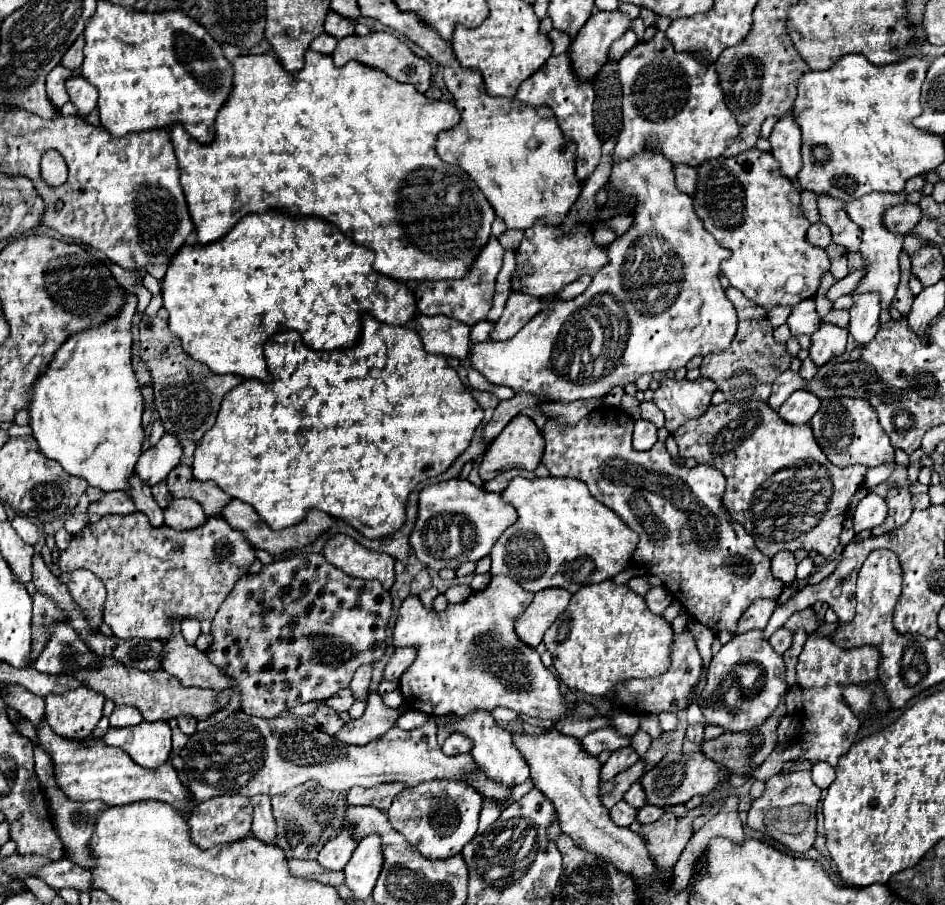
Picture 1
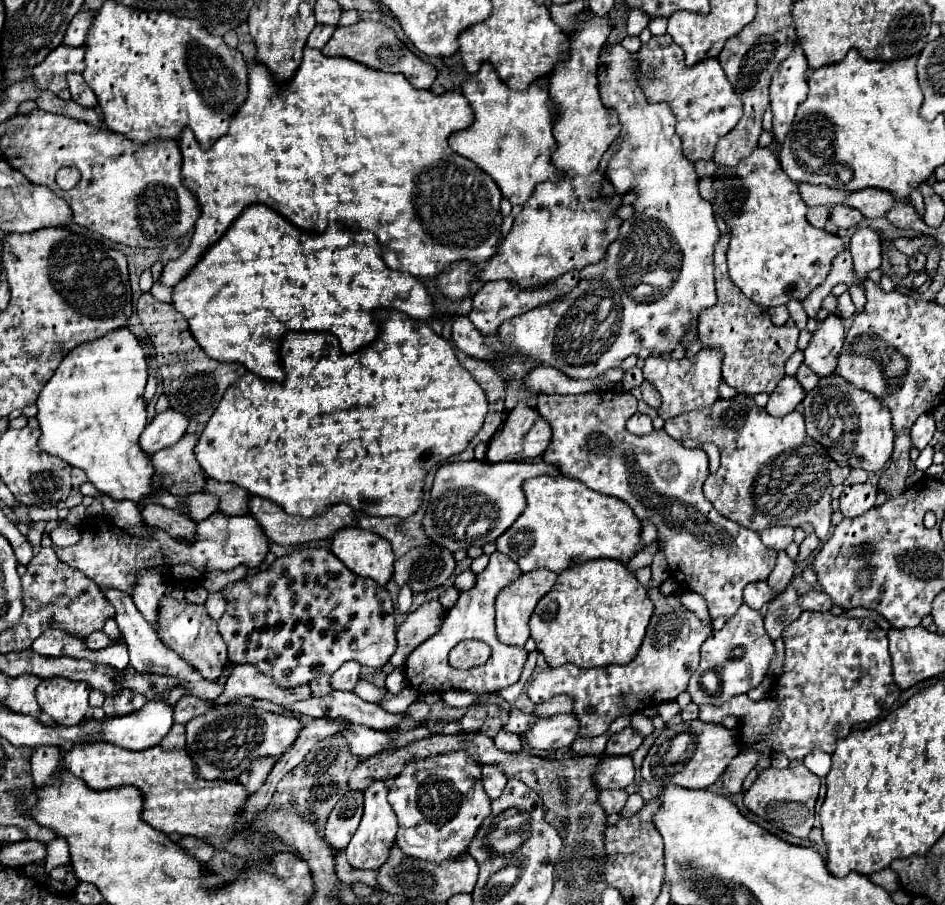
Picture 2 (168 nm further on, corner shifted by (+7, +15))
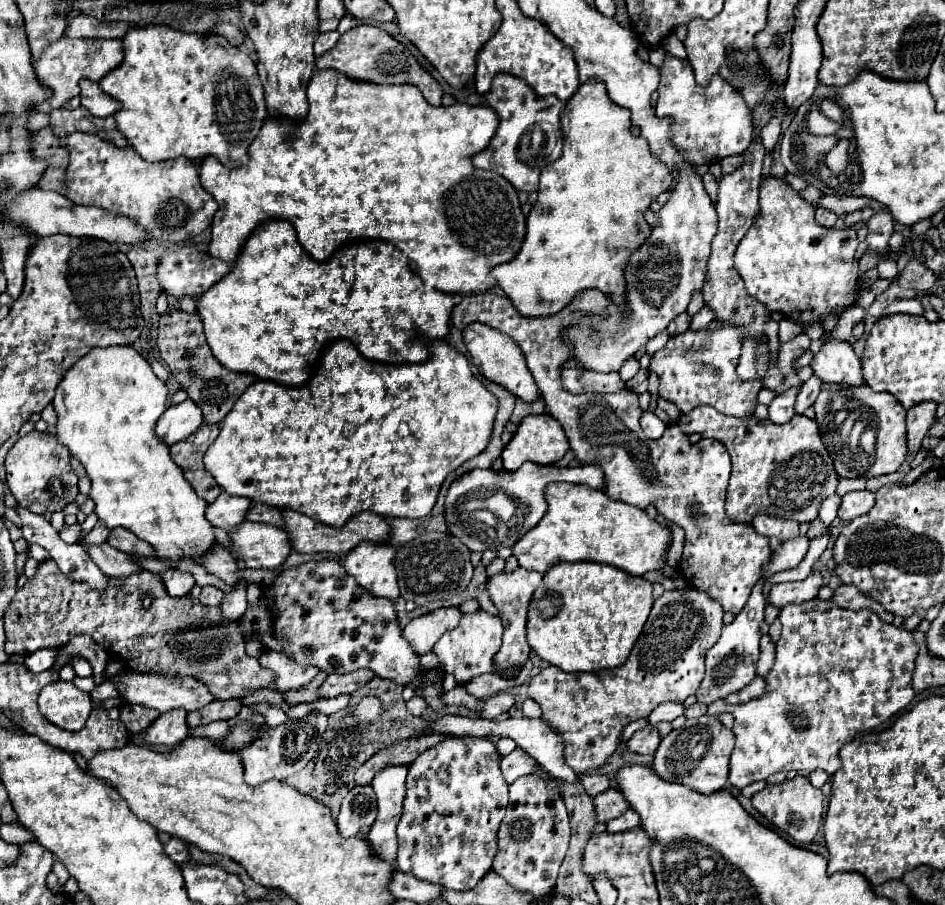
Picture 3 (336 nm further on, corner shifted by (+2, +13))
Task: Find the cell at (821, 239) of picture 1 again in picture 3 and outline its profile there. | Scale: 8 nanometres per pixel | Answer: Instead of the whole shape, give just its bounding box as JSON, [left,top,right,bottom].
[816,206,838,228]

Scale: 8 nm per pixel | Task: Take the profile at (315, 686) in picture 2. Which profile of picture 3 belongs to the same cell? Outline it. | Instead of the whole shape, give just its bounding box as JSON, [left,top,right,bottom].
[284,672,326,704]

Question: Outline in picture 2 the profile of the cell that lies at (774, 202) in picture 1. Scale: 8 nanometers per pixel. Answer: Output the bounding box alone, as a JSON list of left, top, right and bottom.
[713,148,845,308]

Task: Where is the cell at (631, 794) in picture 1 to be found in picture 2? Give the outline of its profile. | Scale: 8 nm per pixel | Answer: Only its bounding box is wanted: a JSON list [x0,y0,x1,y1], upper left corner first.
[593,756,635,790]

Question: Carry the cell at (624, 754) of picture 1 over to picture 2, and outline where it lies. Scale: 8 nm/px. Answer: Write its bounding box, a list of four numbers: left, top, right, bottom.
[605,726,643,756]

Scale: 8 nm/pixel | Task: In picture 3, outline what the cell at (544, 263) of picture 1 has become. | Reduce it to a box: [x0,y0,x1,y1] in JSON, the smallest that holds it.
[490,78,670,314]

